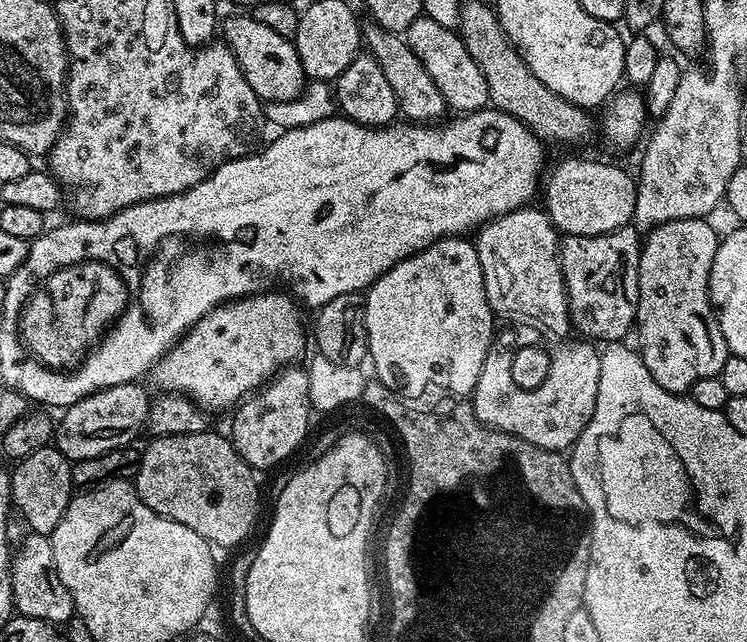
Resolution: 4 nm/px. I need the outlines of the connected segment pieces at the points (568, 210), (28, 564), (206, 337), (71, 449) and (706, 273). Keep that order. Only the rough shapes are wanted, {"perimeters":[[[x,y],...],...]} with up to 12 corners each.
{"perimeters":[[[572,156],[549,167],[543,207],[561,233],[629,227],[636,180]],[[33,531],[12,558],[12,607],[64,626],[74,616],[52,541]],[[220,304],[154,365],[209,414],[299,361],[301,305]],[[143,383],[69,408],[54,446],[73,462],[126,448],[148,422]],[[707,219],[643,237],[638,351],[681,394],[730,355]]]}

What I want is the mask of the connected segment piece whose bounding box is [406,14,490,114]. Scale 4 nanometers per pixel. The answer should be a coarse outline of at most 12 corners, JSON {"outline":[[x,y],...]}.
{"outline":[[421,15],[406,39],[453,113],[489,107],[459,31]]}

